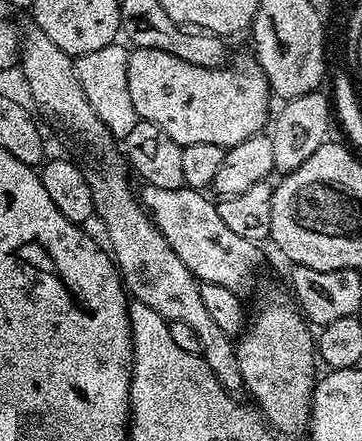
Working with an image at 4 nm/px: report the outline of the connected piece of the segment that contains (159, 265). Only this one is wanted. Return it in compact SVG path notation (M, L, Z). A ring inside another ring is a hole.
M31 20L25 22L25 26L22 26L18 69L20 68L24 73L24 82L28 85L29 96L32 97L31 105L37 111L40 109L46 117L61 122L94 157L100 158L93 164L92 170L87 171L88 183L96 205L95 217L104 227L107 243L109 241L112 244L110 254L119 269L127 293L135 301L146 304L148 308L154 308L154 312L158 312L169 322L187 324L198 336L199 355L210 368L210 372L214 372L218 384L222 384L222 388L229 394L239 395L244 390L244 381L242 380L242 368L238 368L238 356L233 339L226 332L222 332L222 328L218 328L216 321L210 320L210 312L206 312L206 304L202 304L201 283L197 282L196 277L190 272L190 268L186 268L186 264L182 264L182 260L178 260L178 252L174 252L174 248L170 248L170 244L166 244L166 236L162 236L162 232L158 232L158 228L152 222L152 215L144 209L143 201L138 197L137 191L136 194L132 191L132 182L128 179L129 167L122 161L112 133L108 131L106 124L102 124L102 120L98 120L98 112L94 112L94 108L90 108L90 100L86 100L86 92L82 92L82 84L76 75L73 55L62 52L62 48L58 48L58 44L54 44L54 40L50 40L50 36L46 36L46 32L42 32L42 28L38 28L35 22Z

